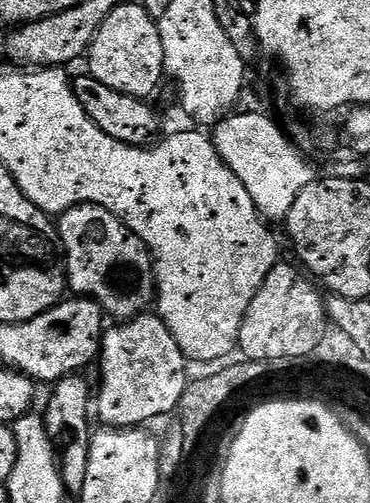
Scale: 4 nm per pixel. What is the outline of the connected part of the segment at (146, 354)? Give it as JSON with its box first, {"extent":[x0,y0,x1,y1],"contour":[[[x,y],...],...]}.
{"extent":[95,313,189,428],"contour":[[[155,313],[139,314],[130,321],[113,325],[113,328],[110,326],[104,332],[100,345],[100,363],[102,385],[95,395],[95,413],[98,420],[99,417],[101,419],[100,424],[106,428],[142,428],[149,421],[171,412],[174,414],[189,384],[189,362],[162,317]]]}

